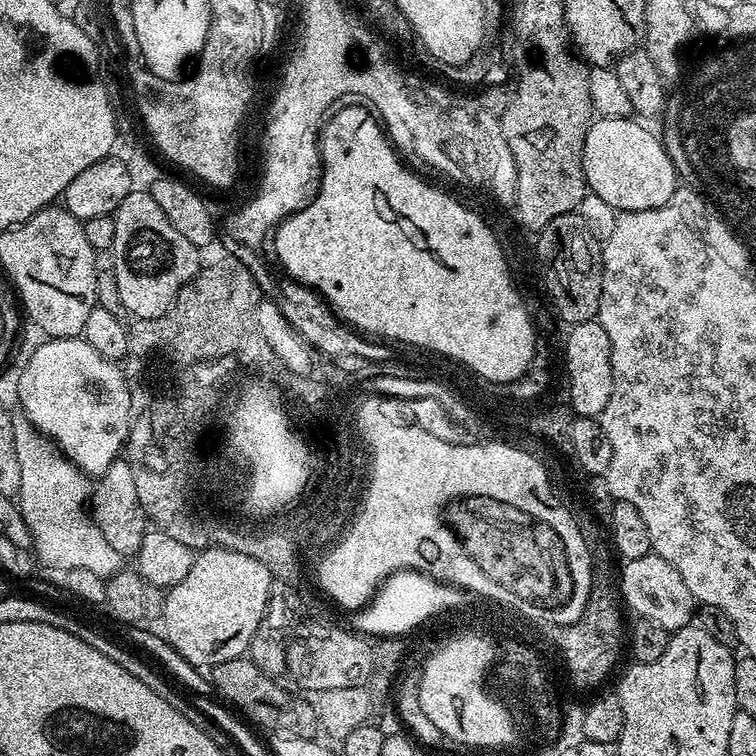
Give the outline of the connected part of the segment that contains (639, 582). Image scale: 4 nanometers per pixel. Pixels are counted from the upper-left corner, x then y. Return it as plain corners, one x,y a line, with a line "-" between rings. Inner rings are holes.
649,554
627,561
623,567
624,573
621,571
618,576
618,592
623,603
636,611
637,617
658,622
658,626
669,630
686,628
693,623
698,601
690,594
690,586
682,582
682,574
678,574
666,558

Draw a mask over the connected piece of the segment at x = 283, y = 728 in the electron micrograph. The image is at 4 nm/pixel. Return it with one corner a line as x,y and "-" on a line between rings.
241,658
213,666
210,676
217,694
225,696
245,716
245,721
260,720
260,724
268,724
268,728
273,728
277,736
289,736
295,740
316,740
316,704
303,695
300,697
287,692
282,685
275,684
254,661
248,659

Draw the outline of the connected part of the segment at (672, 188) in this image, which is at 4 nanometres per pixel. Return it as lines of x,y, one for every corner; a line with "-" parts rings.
610,116
593,119
588,127
586,142
584,143
584,173
591,195
597,196
604,204
609,204
616,212
633,212
634,210
650,210
670,202
676,193
676,168
668,157
668,152
656,141
652,132
647,132
635,119

